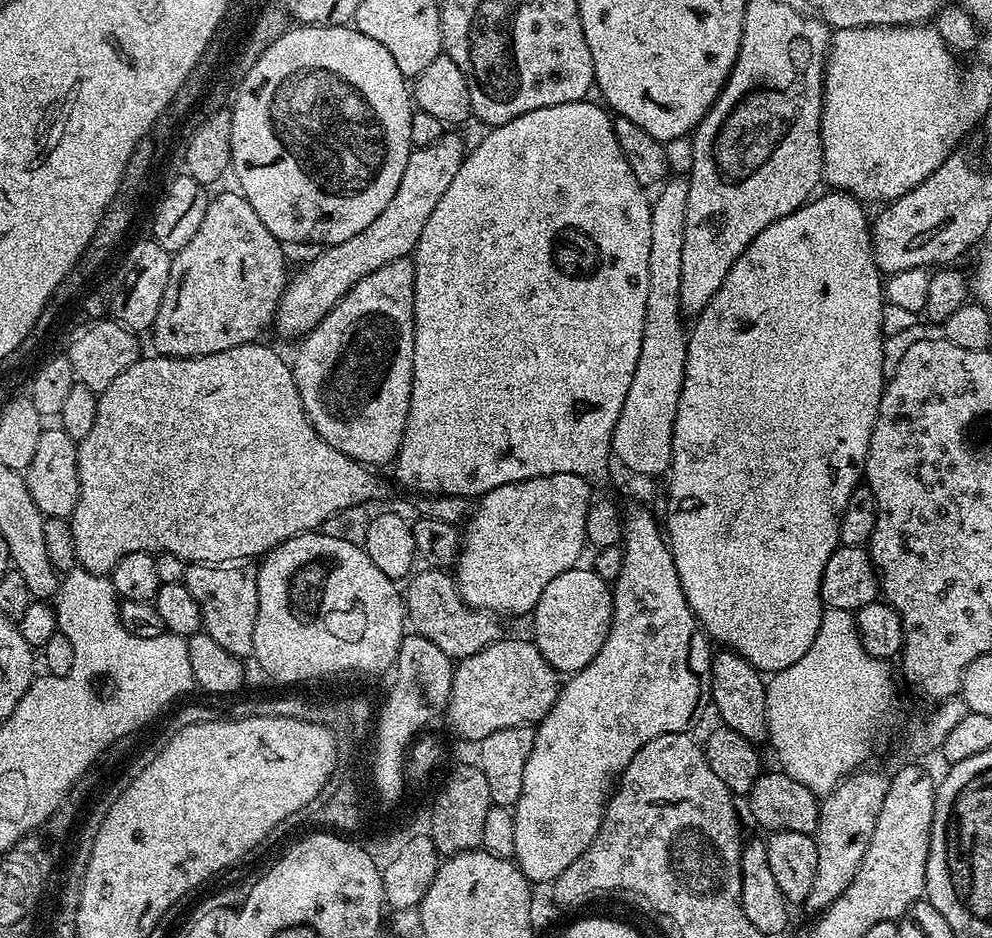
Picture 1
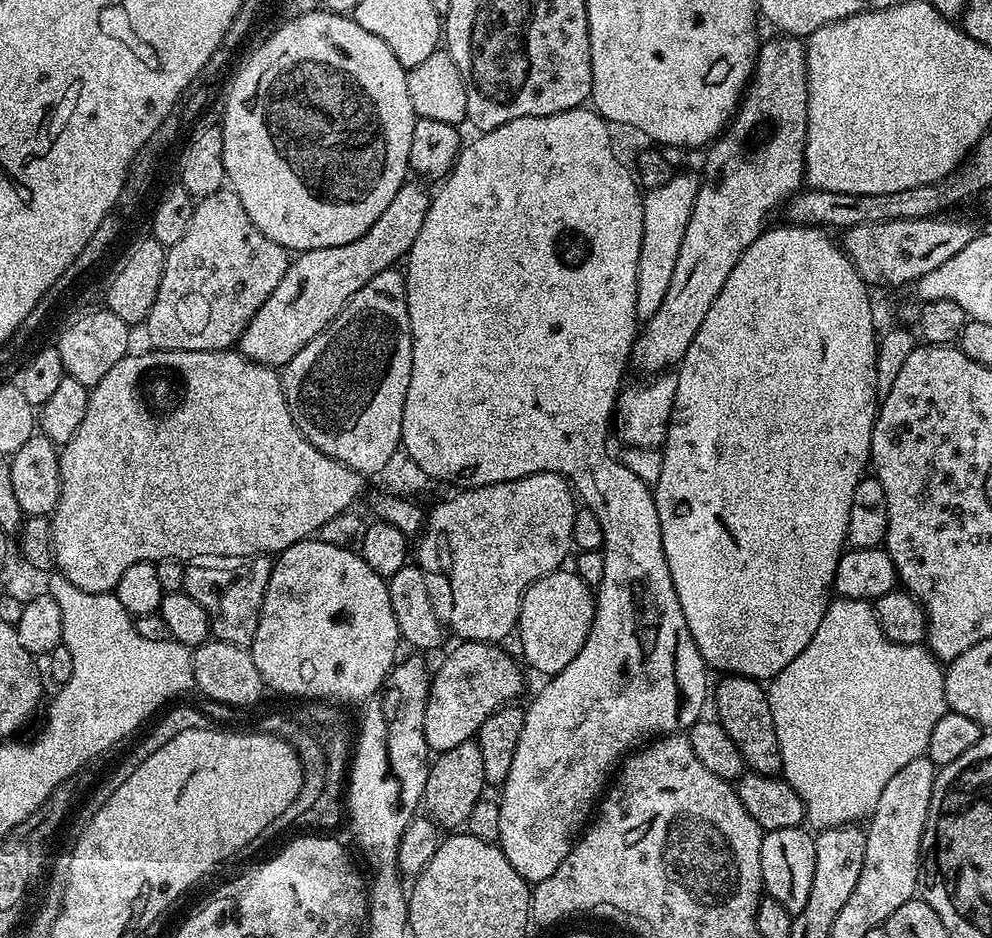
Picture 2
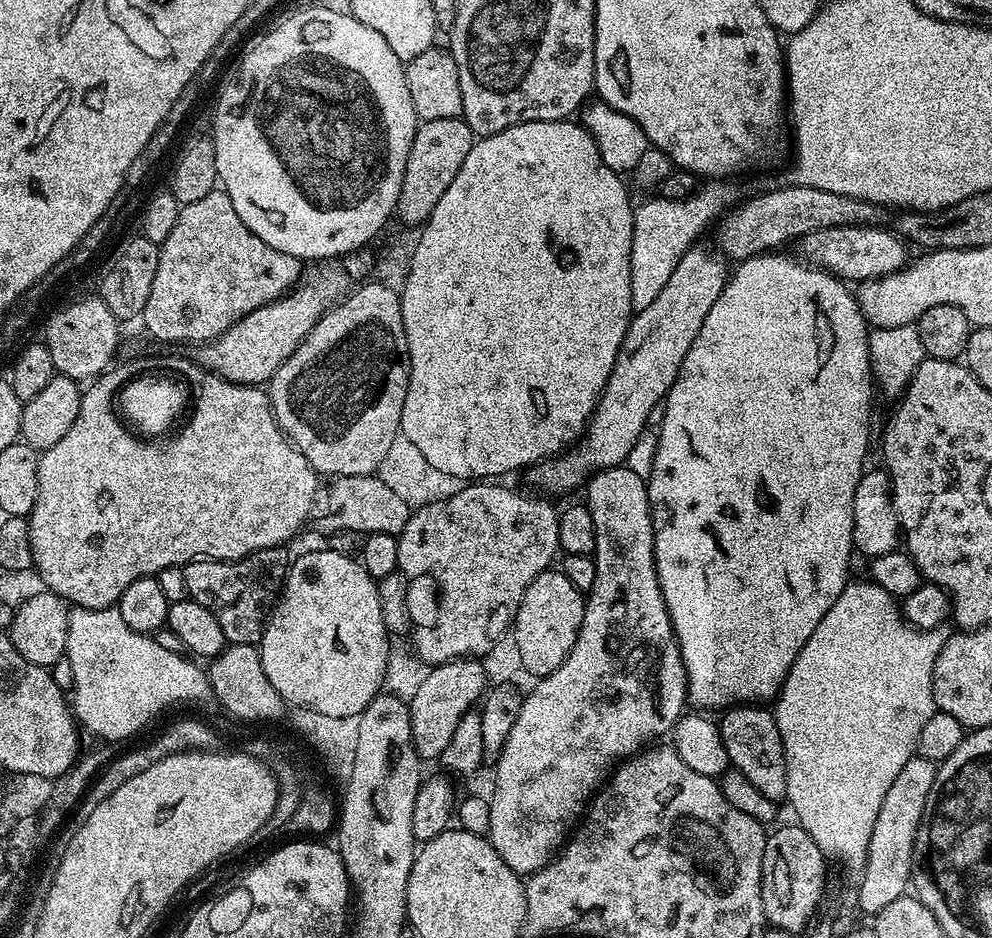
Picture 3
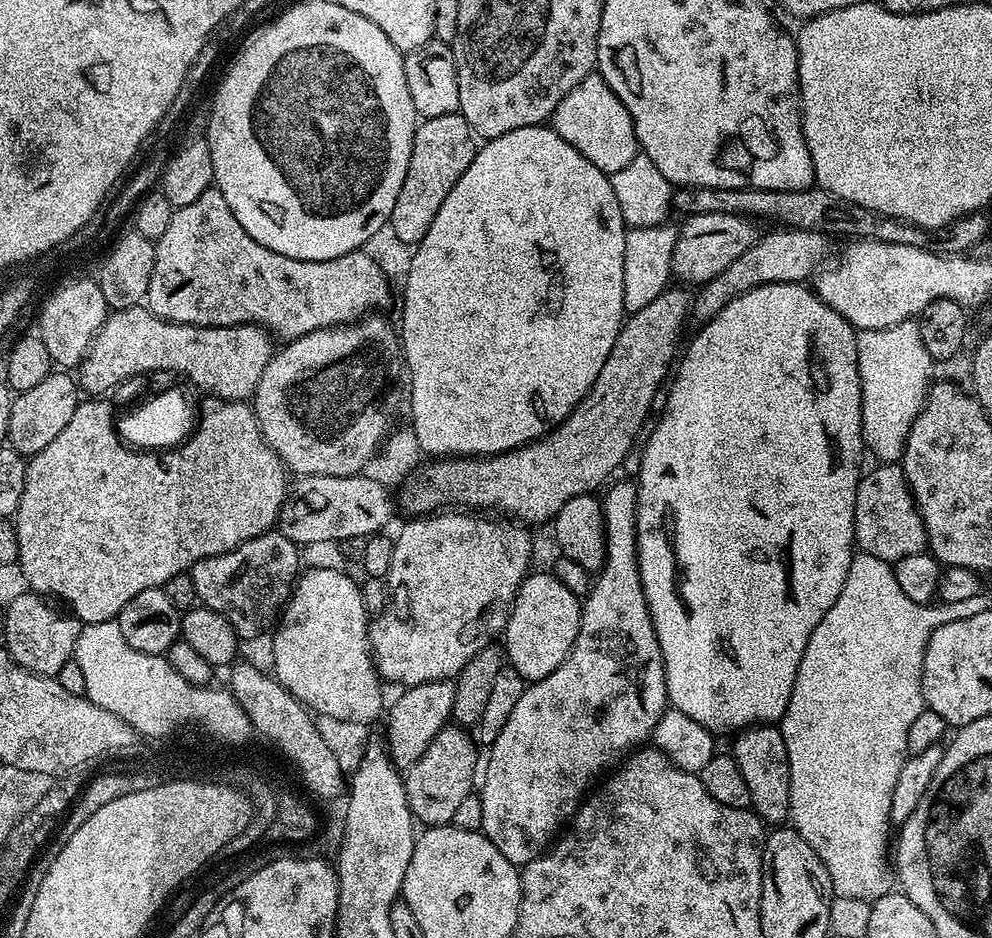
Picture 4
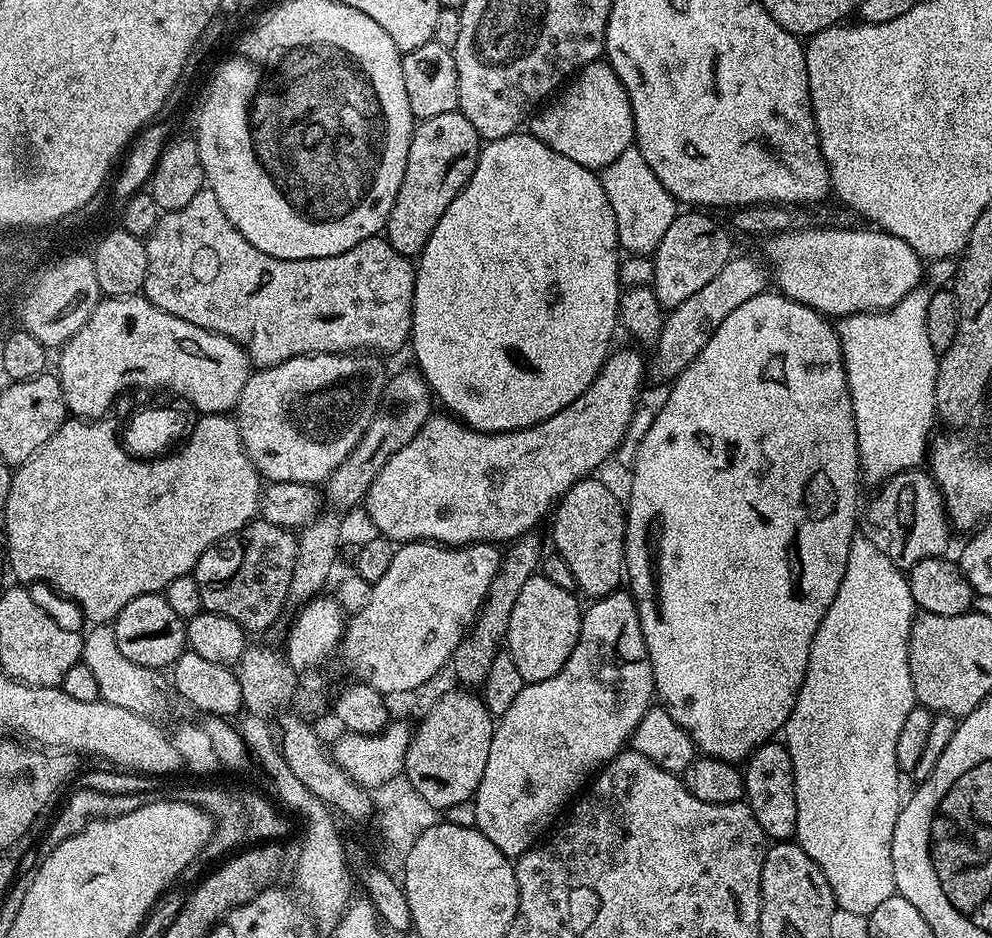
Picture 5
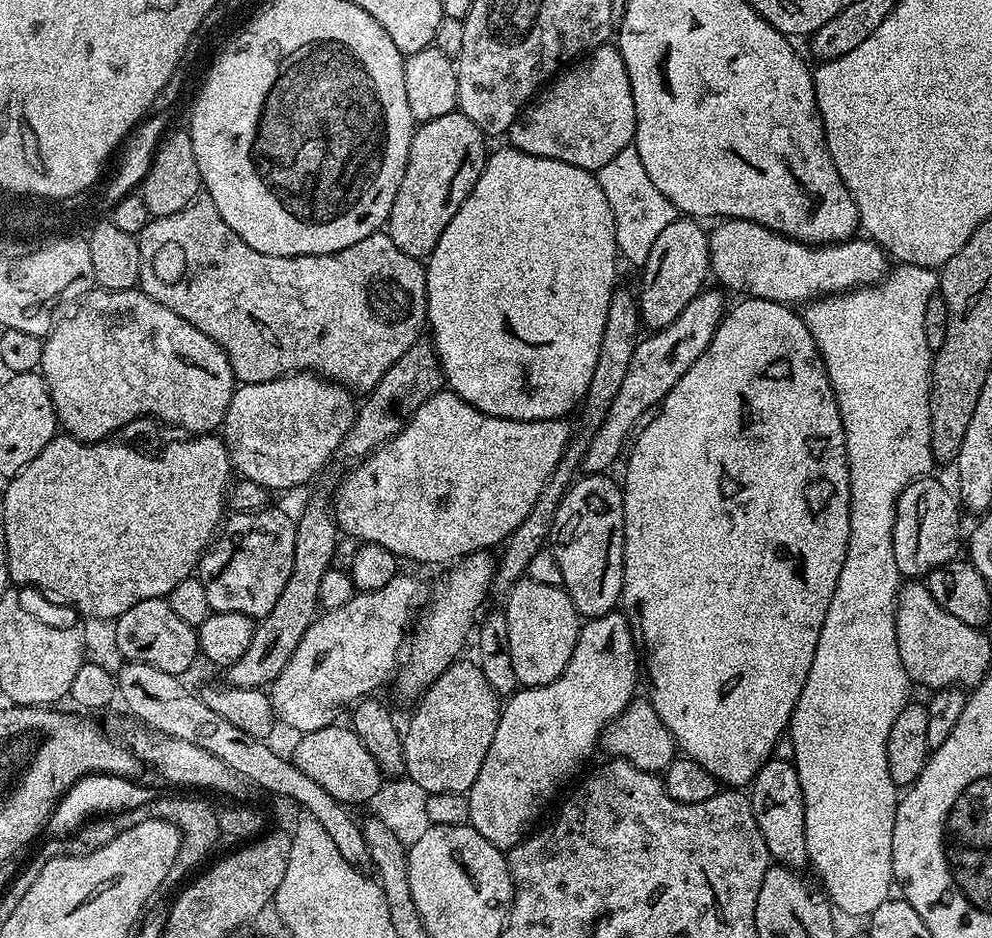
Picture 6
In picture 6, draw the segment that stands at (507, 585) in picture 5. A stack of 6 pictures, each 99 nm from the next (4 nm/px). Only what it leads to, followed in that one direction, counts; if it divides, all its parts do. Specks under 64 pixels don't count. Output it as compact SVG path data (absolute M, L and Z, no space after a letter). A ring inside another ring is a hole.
M622 288L615 289L607 311L606 327L603 331L602 344L599 347L597 365L594 366L587 394L581 401L577 415L578 422L576 421L572 436L566 444L566 450L562 458L558 458L558 466L554 466L554 474L546 482L542 494L538 494L538 502L534 502L530 514L526 514L522 526L515 528L499 549L500 560L498 556L494 564L494 588L495 591L500 591L500 594L507 593L508 589L515 586L516 581L527 573L530 558L534 558L534 554L538 554L538 550L542 550L549 543L558 506L563 502L568 489L581 475L586 450L589 449L594 434L601 428L609 412L610 402L614 400L623 379L626 378L627 367L630 366L640 336L638 330L640 331L641 324L639 303L635 295L633 293L631 295Z

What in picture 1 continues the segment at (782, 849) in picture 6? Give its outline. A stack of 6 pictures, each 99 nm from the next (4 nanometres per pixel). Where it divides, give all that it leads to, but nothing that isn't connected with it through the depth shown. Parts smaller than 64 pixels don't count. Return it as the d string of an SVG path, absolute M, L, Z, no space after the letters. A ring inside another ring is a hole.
M720 650L712 657L712 702L720 715L719 723L725 728L742 734L752 744L763 745L768 740L768 711L766 710L765 677L746 658L737 652Z

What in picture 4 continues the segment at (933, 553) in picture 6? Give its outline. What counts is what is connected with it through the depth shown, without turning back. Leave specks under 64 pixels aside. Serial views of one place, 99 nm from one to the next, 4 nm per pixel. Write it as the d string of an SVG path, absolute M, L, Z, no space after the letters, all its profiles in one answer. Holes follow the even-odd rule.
M880 462L873 472L865 471L856 487L856 505L854 506L854 530L856 531L855 547L866 554L874 554L874 558L895 562L902 558L910 558L914 554L924 552L928 535L920 512L916 509L916 499L904 477L903 467L896 462Z

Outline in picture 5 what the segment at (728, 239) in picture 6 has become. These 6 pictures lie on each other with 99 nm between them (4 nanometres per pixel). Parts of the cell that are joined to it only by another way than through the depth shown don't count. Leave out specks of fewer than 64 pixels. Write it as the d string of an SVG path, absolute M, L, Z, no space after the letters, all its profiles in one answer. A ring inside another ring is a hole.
M807 226L799 231L777 232L763 241L765 242L763 255L767 257L770 264L772 259L770 276L775 287L794 302L810 306L829 318L839 318L853 316L859 312L886 312L898 302L902 302L902 298L906 298L910 290L921 287L926 276L925 265L920 255L910 250L910 246L902 242L902 238L894 238L894 234L881 232L872 226L823 227Z

